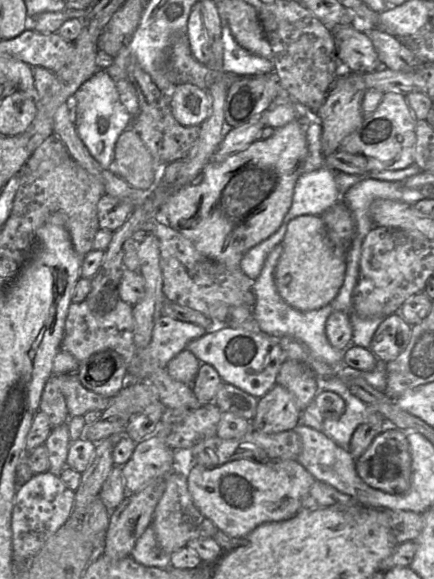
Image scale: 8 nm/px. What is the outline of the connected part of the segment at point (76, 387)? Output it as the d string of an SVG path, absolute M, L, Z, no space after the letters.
M76 372L58 374L56 384L65 398L70 416L83 416L90 410L104 411L112 399L85 388Z

